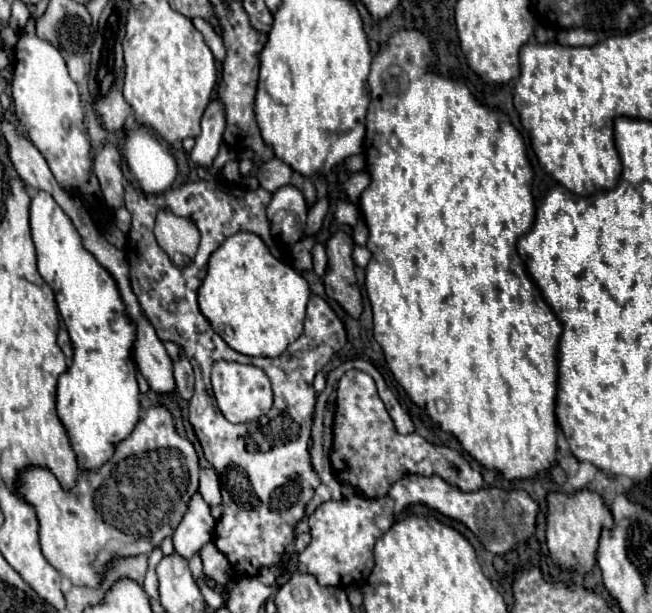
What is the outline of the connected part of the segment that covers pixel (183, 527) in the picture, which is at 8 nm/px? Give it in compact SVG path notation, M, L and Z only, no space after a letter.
M201 494L193 496L189 512L183 516L177 532L173 534L175 552L185 560L191 560L209 540L213 540L213 528L215 518L211 516L211 508L205 504Z

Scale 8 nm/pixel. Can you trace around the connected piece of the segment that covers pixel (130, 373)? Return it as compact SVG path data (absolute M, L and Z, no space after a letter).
M39 190L31 198L29 220L39 274L55 292L75 348L73 364L57 380L57 414L67 430L79 468L93 472L113 456L115 446L131 434L139 420L137 368L131 354L135 324L125 314L115 280L85 252L81 236L77 236L77 230L49 192Z

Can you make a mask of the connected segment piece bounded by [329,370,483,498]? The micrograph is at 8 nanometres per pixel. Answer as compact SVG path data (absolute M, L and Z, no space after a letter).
M349 370L337 384L337 410L333 420L331 468L341 484L353 486L363 498L383 498L389 488L409 474L441 476L461 492L475 492L483 486L483 476L455 450L433 446L417 434L399 434L385 404L379 400L375 382L361 370Z

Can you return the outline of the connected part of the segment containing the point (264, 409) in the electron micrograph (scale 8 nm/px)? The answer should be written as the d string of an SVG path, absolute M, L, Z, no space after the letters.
M217 360L211 370L211 384L213 384L213 394L215 394L215 400L217 400L221 414L233 424L255 420L255 418L267 414L273 406L271 382L265 376L265 372L257 366Z

